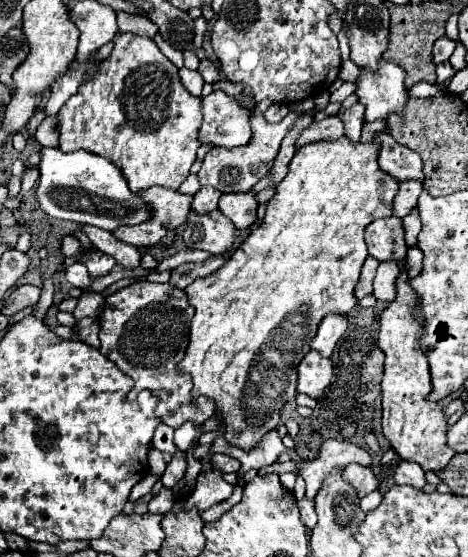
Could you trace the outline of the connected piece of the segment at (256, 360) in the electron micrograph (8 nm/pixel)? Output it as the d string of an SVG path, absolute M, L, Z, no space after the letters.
M346 136L338 138L338 140L320 140L320 142L312 142L312 144L298 148L292 162L290 162L290 172L276 186L276 194L268 202L264 224L248 236L248 240L240 246L240 250L236 250L232 254L232 258L218 272L214 272L206 278L198 278L190 286L186 286L188 302L196 308L196 314L194 314L192 328L190 328L188 350L186 350L184 360L178 364L178 368L192 376L194 398L198 398L202 394L202 396L216 400L216 410L218 410L218 416L222 418L222 426L224 426L224 438L238 448L250 450L264 434L268 434L270 430L274 430L278 426L280 410L284 408L284 404L288 400L292 400L296 396L296 372L294 370L298 368L300 360L310 352L310 342L316 336L316 330L318 330L318 324L322 322L322 318L326 314L350 314L350 310L358 304L358 300L354 296L354 286L360 278L362 264L368 256L368 250L364 244L364 230L376 218L392 216L392 198L398 192L398 180L392 178L390 174L386 174L384 170L380 170L380 166L378 166L378 150L380 150L378 140L370 140L368 144L360 144L360 142L354 144Z

